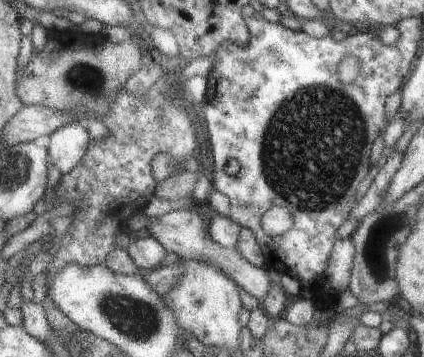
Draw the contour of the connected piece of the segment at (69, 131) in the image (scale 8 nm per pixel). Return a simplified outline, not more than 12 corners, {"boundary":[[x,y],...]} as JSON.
{"boundary":[[80,124],[48,136],[48,164],[60,176],[76,170],[88,148]]}

